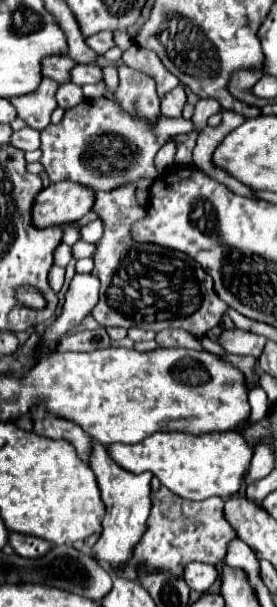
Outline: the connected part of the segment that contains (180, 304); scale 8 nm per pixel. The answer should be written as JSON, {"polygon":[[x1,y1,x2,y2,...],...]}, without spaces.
{"polygon":[[134,186,96,192,92,212,104,222,104,234,94,244,96,252,92,256,92,276,100,280,100,302,94,306,92,316,100,326,142,328,154,332,182,328,200,340,208,330,220,324,228,306,216,296,212,278,202,266,184,252,130,240,130,226,146,214,146,210,136,204]]}

